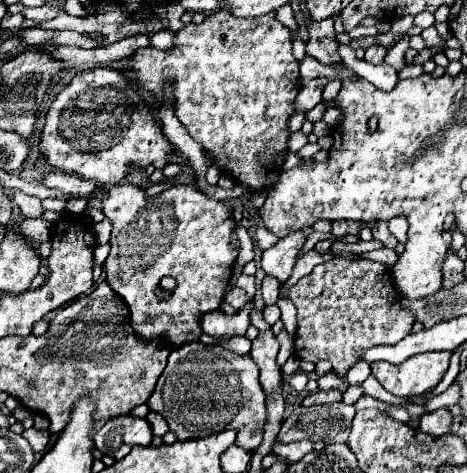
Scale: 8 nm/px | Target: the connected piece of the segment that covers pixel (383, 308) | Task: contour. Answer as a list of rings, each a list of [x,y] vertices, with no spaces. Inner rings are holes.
[[[332,258],[328,262],[318,264],[312,274],[300,278],[290,288],[278,288],[278,294],[292,300],[298,310],[298,330],[294,336],[294,356],[308,362],[320,362],[328,360],[332,362],[332,370],[338,376],[346,376],[348,368],[360,358],[362,352],[366,352],[372,346],[378,344],[396,344],[404,336],[410,334],[416,318],[410,314],[410,310],[404,310],[400,306],[400,292],[396,290],[396,284],[392,280],[390,268],[382,262],[372,260],[348,260],[348,258]]]

